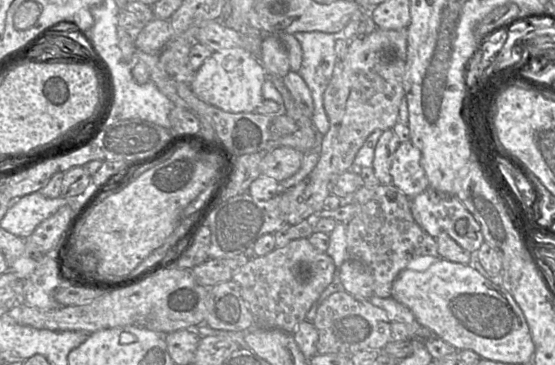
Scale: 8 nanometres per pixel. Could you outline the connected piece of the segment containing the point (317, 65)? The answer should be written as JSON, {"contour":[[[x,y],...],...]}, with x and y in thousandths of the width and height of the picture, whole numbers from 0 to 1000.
{"contour":[[[562,85],[535,88],[532,104],[541,115],[546,167],[539,203],[557,238],[564,271],[566,351],[578,373],[593,356],[593,326],[584,296],[584,252],[596,219],[607,170],[604,110],[607,96]]]}

